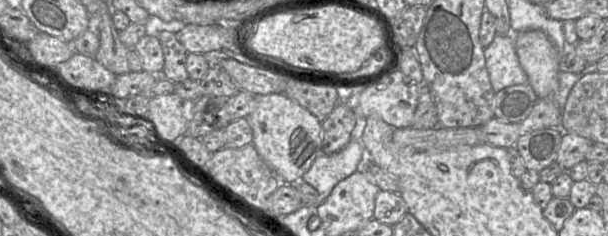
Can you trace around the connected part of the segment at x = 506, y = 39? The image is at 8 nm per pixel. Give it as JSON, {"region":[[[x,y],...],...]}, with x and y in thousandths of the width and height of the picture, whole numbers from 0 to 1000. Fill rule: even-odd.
{"region":[[[817,144],[809,182],[796,203],[796,242],[814,394],[837,364],[868,352],[849,229],[844,144]]]}

